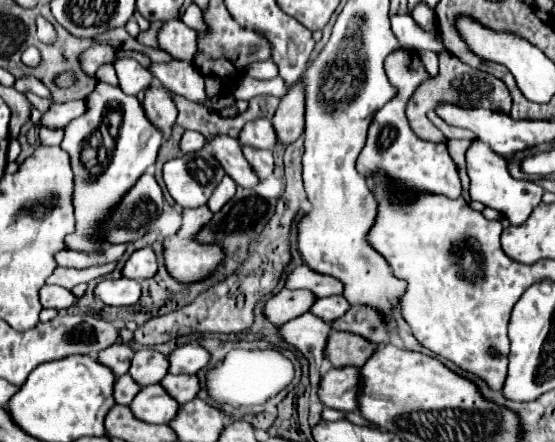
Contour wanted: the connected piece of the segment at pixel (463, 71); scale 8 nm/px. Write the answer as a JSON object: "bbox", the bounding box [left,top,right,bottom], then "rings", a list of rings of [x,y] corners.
{"bbox":[408,52,512,142],"rings":[[[442,52],[438,76],[428,80],[428,84],[422,84],[416,92],[416,96],[412,96],[412,100],[408,102],[410,126],[418,137],[430,140],[430,142],[444,142],[444,136],[448,140],[452,140],[452,138],[474,140],[476,138],[474,132],[464,130],[464,128],[456,128],[456,126],[448,126],[434,111],[430,112],[430,110],[436,110],[440,104],[452,104],[452,106],[460,106],[460,108],[488,108],[492,112],[508,114],[510,106],[512,106],[512,98],[510,98],[506,84],[502,80],[498,80],[496,76],[492,76],[484,70],[470,68],[468,64],[464,64],[460,58],[456,58],[450,52]]]}

